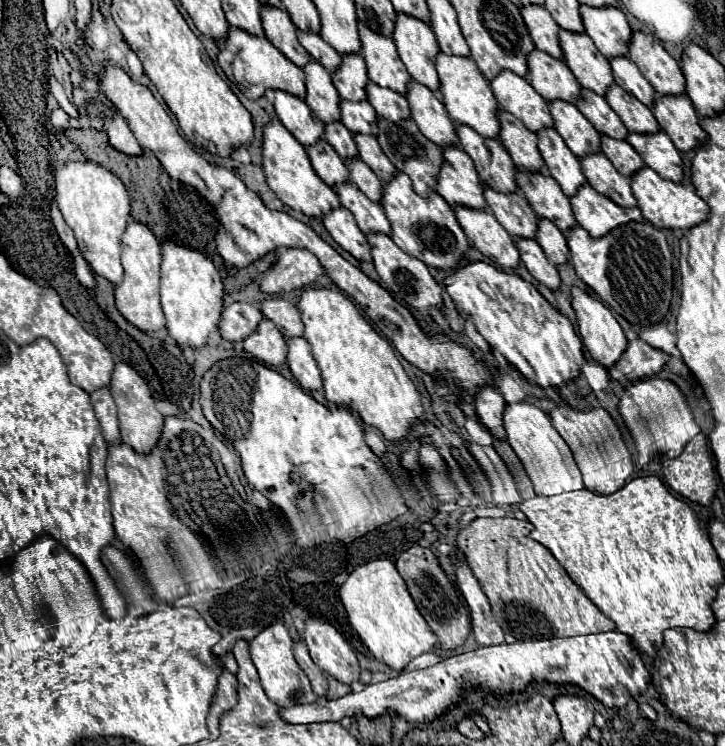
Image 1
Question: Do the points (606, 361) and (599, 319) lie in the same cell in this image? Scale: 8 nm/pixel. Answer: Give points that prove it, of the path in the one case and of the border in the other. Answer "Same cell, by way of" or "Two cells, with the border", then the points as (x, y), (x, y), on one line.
Same cell, by way of (600, 343)

